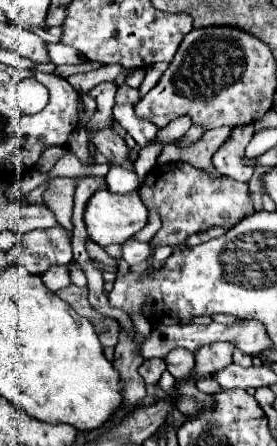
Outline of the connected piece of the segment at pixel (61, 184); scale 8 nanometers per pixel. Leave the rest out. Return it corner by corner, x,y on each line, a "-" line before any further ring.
71,178
51,180
47,192
43,194
45,204
55,212
59,224
67,230
73,230
73,224
71,224
73,194
75,194
75,180
71,180

